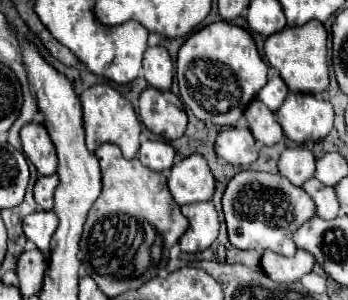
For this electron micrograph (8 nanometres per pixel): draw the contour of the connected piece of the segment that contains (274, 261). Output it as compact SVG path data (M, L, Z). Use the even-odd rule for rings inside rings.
M264 250L260 260L260 268L264 270L264 274L278 284L298 282L304 274L312 270L312 266L314 266L314 256L310 256L310 252L306 250L298 250L292 258L280 256L272 250Z

